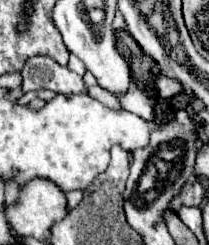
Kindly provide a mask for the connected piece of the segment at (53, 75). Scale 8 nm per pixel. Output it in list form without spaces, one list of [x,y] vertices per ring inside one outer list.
[[[34,56],[26,60],[22,76],[24,92],[46,88],[56,94],[76,94],[86,90],[82,76],[70,72],[66,66],[60,66],[50,56]]]

